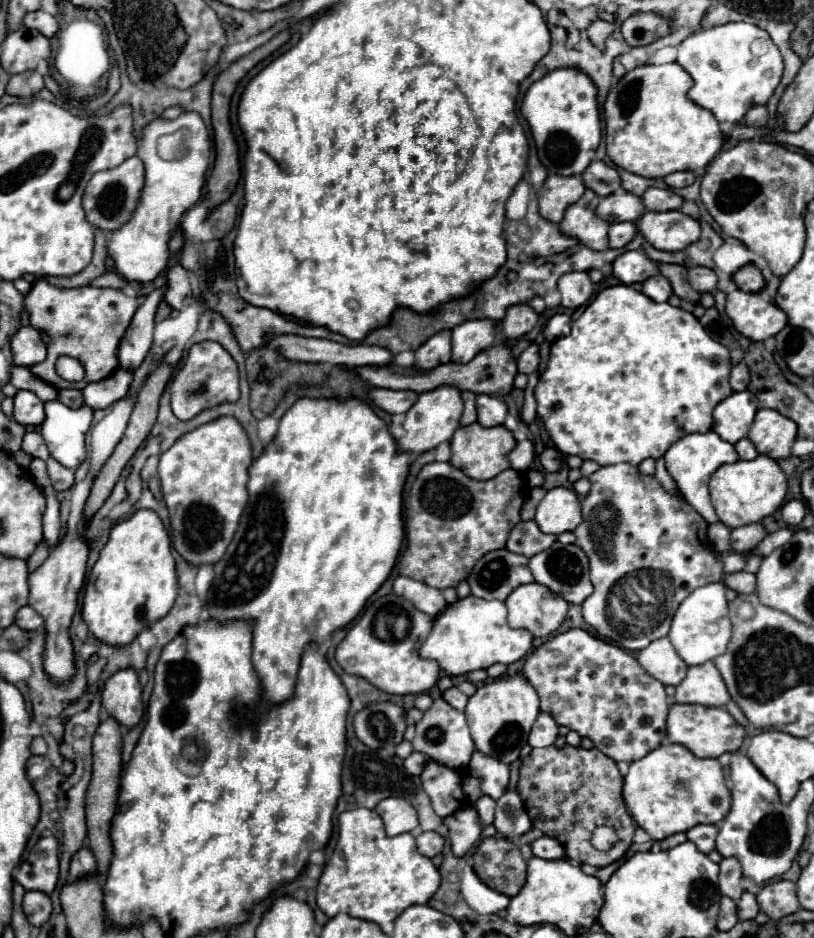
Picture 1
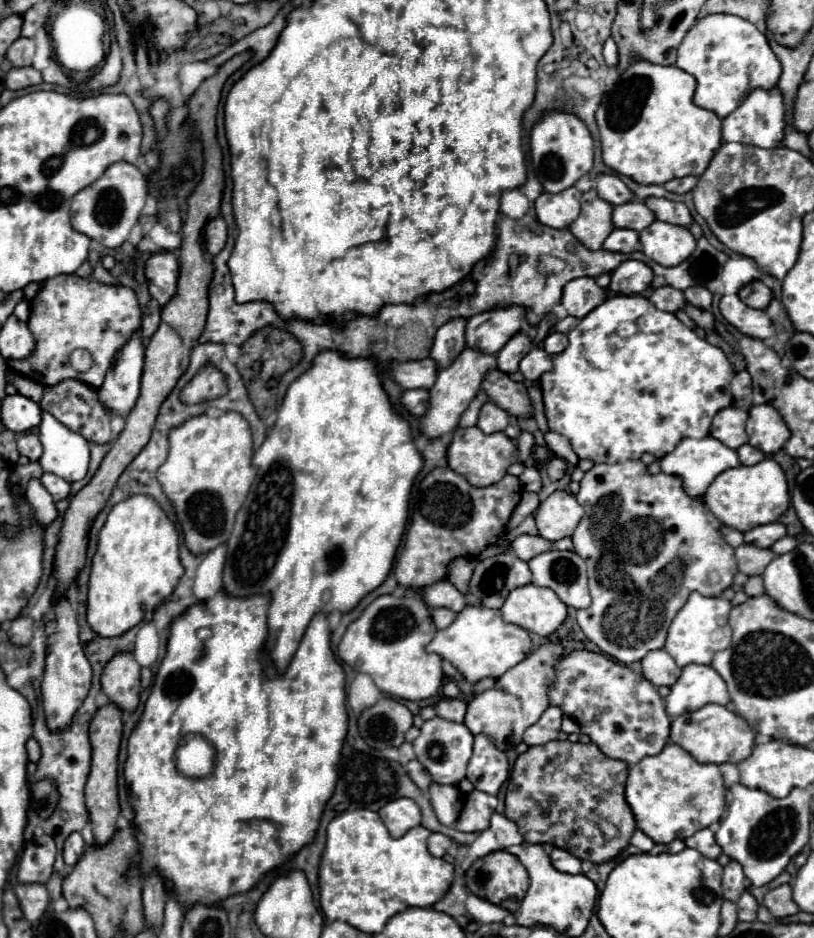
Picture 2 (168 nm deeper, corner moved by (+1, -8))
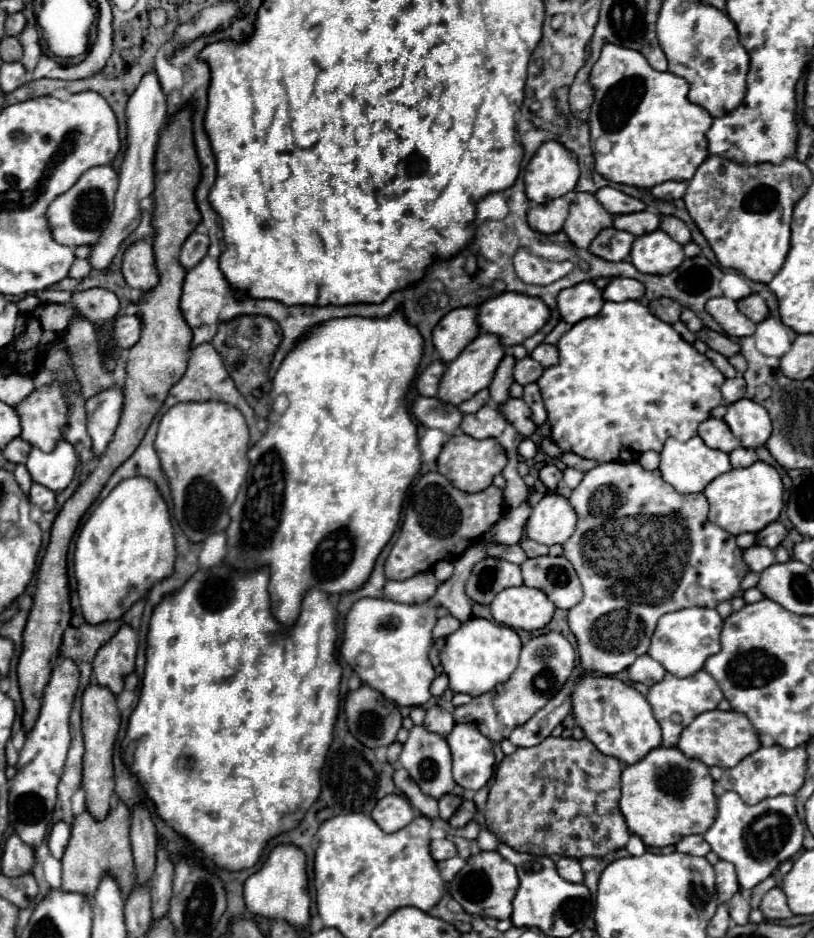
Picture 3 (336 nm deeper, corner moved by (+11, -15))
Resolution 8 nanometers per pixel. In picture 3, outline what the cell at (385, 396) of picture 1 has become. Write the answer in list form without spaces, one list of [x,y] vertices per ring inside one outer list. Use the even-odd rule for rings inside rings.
[[[419,396],[413,402],[413,414],[423,426],[439,428],[447,436],[455,434],[463,418],[455,406],[445,406],[437,398],[423,398],[423,396]]]

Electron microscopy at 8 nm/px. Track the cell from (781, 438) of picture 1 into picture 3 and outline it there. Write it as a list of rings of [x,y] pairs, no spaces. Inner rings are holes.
[[[737,400],[729,404],[725,414],[725,422],[731,432],[741,440],[743,448],[757,450],[765,446],[771,436],[771,420],[765,408],[755,404],[753,400]]]

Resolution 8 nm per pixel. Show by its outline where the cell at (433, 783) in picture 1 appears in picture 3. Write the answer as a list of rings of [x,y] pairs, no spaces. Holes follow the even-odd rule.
[[[445,794],[443,798],[439,798],[439,818],[449,820],[459,808],[459,804],[461,804],[461,798],[455,794]]]

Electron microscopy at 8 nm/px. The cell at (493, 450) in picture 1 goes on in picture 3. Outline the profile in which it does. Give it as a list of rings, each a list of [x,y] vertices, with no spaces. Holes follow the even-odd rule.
[[[457,432],[449,436],[449,440],[445,442],[437,464],[439,464],[439,474],[443,474],[455,488],[463,492],[481,492],[491,486],[493,476],[501,474],[501,470],[507,464],[507,456],[495,438],[475,440],[463,432]]]

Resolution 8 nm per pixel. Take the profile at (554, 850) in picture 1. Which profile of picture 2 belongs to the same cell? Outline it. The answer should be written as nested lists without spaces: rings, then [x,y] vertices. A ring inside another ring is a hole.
[[[555,849],[549,857],[551,857],[551,863],[555,865],[555,869],[559,869],[563,873],[581,873],[581,859],[577,859],[567,849]]]

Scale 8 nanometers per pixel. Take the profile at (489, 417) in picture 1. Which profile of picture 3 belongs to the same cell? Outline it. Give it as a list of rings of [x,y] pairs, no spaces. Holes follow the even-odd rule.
[[[483,406],[475,414],[465,414],[461,422],[461,430],[477,440],[483,438],[497,438],[505,430],[507,422],[501,416],[501,412],[493,406]]]

